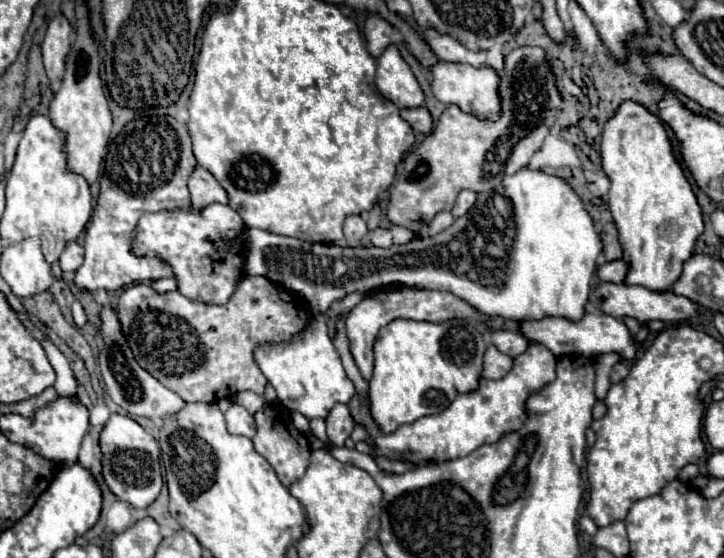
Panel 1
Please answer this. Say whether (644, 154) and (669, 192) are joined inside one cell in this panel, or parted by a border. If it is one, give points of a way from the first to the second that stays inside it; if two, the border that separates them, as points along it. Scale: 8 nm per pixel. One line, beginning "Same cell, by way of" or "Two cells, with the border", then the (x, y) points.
Same cell, by way of (656, 169)

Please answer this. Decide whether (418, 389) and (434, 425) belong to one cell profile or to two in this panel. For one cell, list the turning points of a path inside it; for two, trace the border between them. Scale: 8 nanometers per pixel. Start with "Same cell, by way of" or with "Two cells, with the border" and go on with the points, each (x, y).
Two cells, with the border (394, 432), (399, 431), (403, 425), (417, 422), (424, 416), (440, 414), (440, 412), (443, 412), (452, 404), (458, 394), (464, 394)

